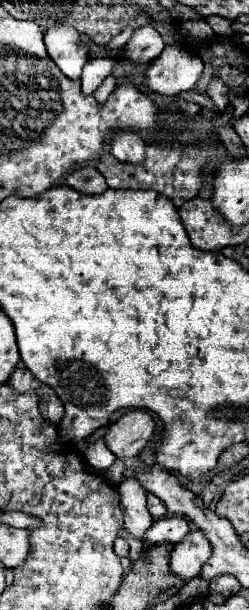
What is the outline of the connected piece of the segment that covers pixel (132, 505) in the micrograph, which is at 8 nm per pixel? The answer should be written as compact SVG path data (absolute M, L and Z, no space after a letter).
M126 478L120 486L120 508L122 508L122 514L124 514L124 530L140 540L144 546L146 546L146 532L148 528L152 526L154 518L150 516L148 512L148 506L146 506L146 488L134 480L134 478Z

